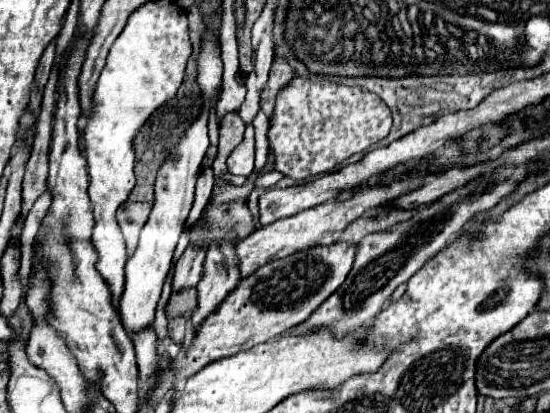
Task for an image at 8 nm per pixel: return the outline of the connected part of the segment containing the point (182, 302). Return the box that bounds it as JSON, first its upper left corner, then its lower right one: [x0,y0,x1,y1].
[165,288,197,320]

